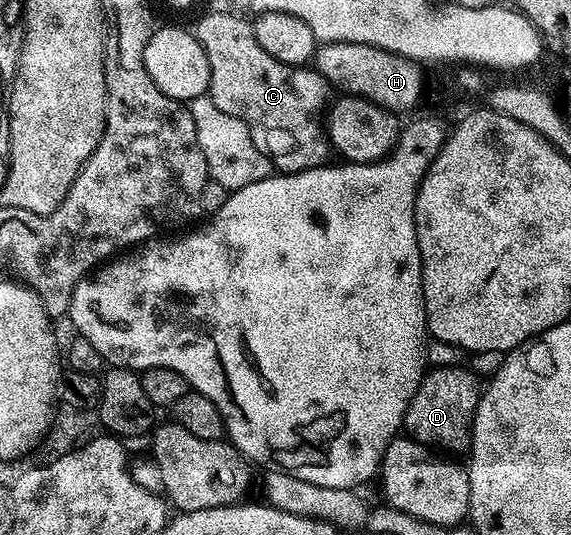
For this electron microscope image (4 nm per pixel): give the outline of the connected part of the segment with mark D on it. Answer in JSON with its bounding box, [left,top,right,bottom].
[403,365,482,454]

